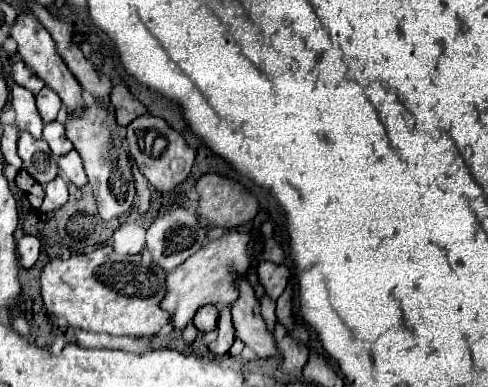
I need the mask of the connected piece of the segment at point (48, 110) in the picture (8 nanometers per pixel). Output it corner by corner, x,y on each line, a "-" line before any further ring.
43,87
35,99
37,99
37,109
39,109
43,121
45,123
55,121
59,115
59,109
61,109
61,99
57,97
57,93
51,87

